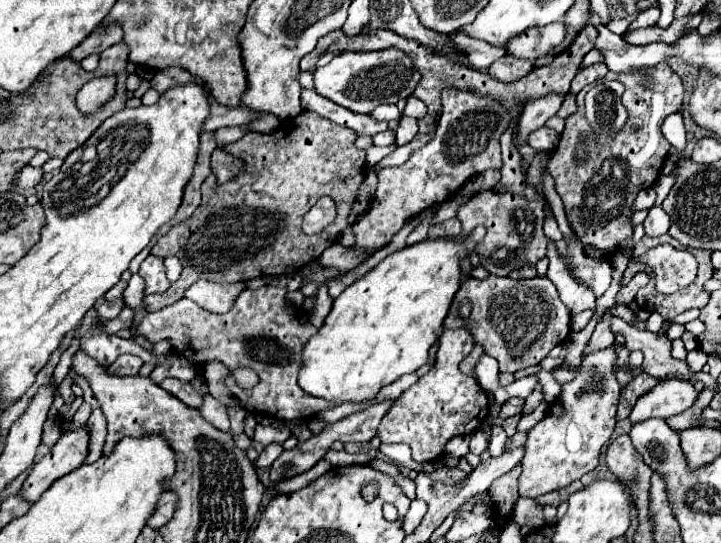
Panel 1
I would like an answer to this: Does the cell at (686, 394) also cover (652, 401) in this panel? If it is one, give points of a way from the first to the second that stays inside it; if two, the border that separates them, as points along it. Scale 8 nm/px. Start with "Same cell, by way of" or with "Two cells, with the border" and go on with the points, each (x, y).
Same cell, by way of (681, 389)

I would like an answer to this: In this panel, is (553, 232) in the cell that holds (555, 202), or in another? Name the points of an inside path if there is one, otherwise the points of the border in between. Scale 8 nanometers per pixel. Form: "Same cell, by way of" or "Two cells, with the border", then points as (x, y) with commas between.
Two cells, with the border (548, 203), (552, 208), (552, 212), (557, 220), (559, 229), (563, 234), (563, 239)

